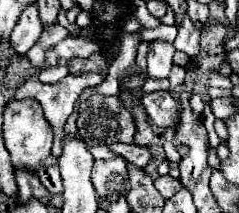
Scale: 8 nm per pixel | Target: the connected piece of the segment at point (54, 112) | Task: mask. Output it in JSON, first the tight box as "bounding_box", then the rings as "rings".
{"bounding_box":[16,69,108,157],"rings":[[[108,69],[104,73],[100,71],[90,71],[88,75],[66,75],[62,81],[44,85],[30,77],[30,81],[22,83],[20,89],[16,91],[18,99],[24,97],[34,97],[44,105],[46,119],[50,121],[54,129],[54,145],[52,145],[52,157],[62,155],[62,141],[64,141],[64,123],[74,111],[74,103],[78,101],[80,93],[86,87],[96,87],[100,85],[108,75]]]}

